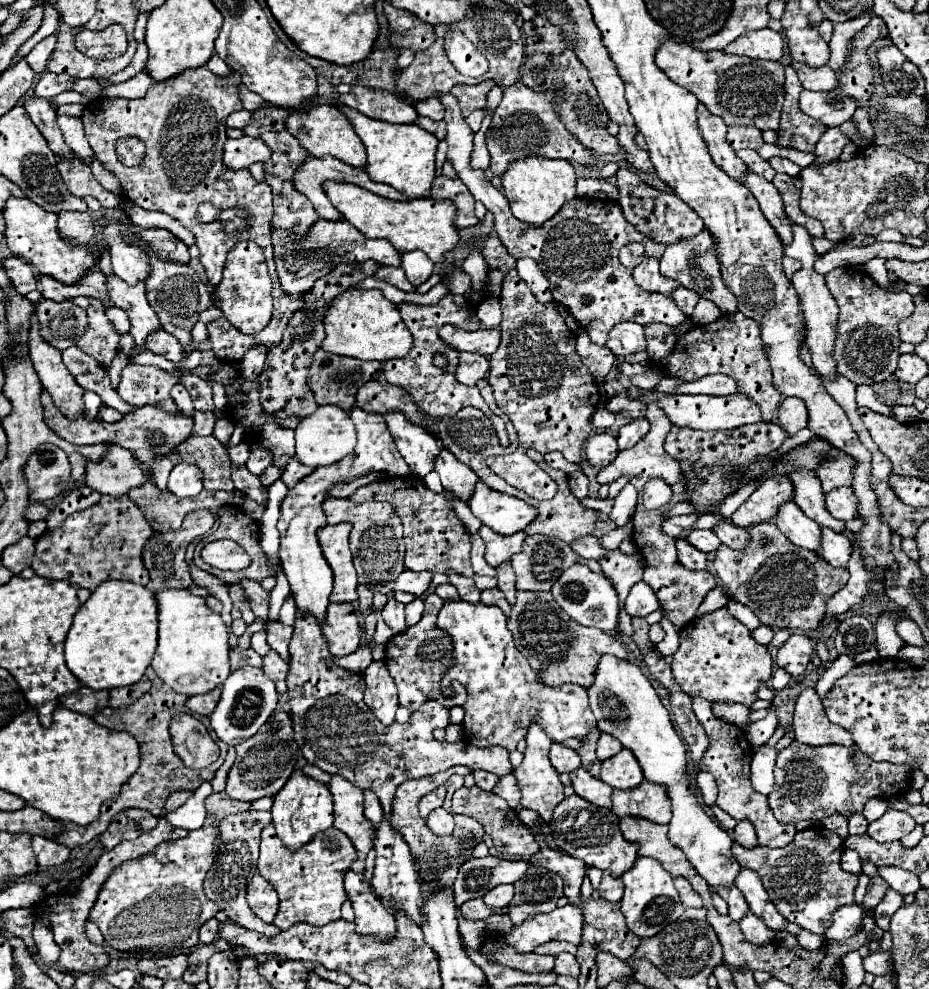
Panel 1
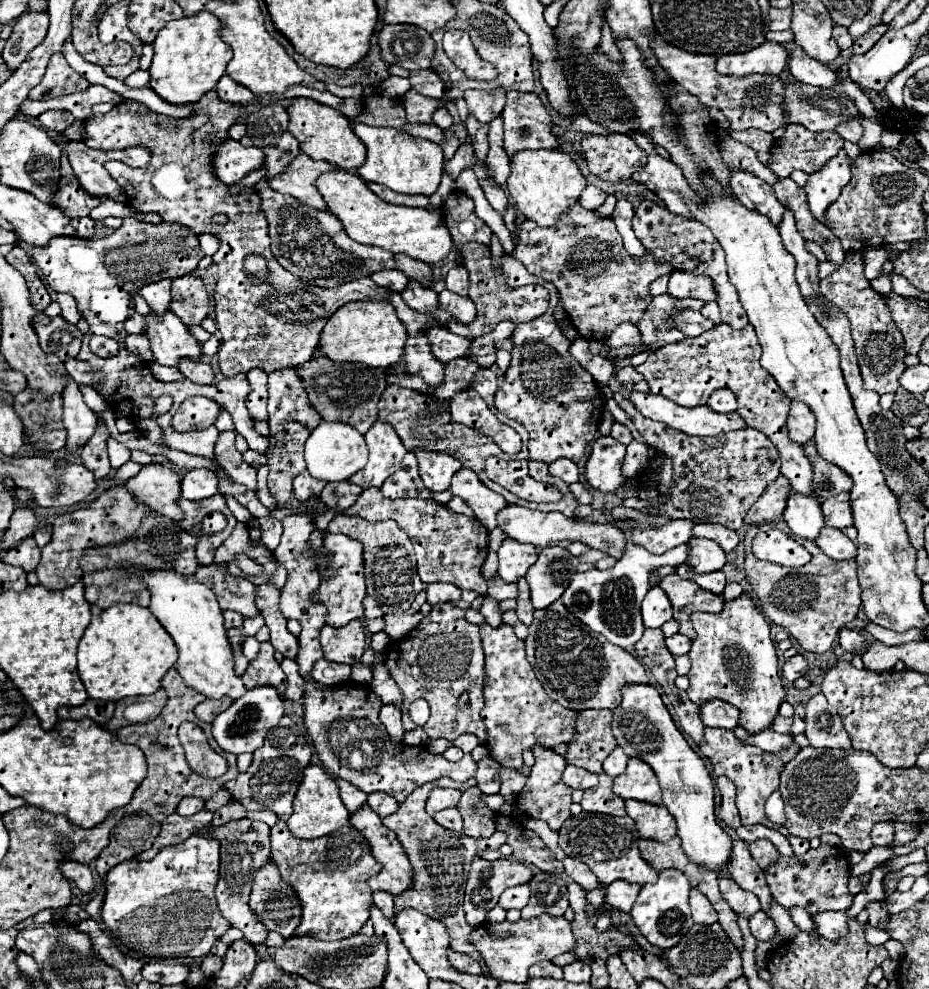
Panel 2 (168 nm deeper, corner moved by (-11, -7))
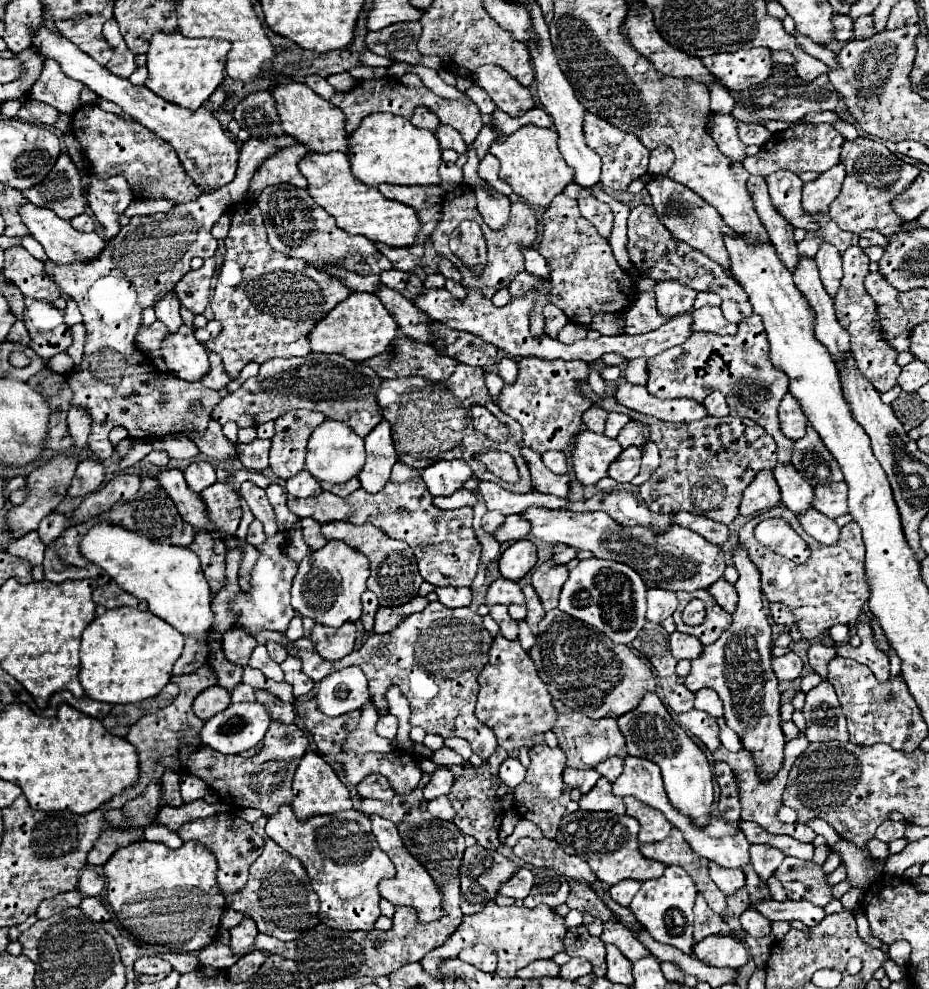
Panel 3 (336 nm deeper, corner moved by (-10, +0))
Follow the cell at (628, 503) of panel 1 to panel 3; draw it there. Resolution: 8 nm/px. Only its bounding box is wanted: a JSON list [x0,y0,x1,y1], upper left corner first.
[560,559,646,643]

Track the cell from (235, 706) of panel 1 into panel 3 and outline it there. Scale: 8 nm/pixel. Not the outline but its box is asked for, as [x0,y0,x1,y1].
[200,701,270,755]

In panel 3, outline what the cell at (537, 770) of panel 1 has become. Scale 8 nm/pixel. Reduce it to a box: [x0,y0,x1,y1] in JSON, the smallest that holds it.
[514,745,570,839]

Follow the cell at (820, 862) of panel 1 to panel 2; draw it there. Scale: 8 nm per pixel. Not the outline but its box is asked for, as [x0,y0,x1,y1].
[765,844,853,916]

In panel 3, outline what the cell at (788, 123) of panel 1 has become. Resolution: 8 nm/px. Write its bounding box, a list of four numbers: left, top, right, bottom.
[742,123,844,177]

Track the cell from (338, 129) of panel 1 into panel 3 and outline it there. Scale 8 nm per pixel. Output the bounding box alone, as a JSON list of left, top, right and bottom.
[272,77,350,153]

